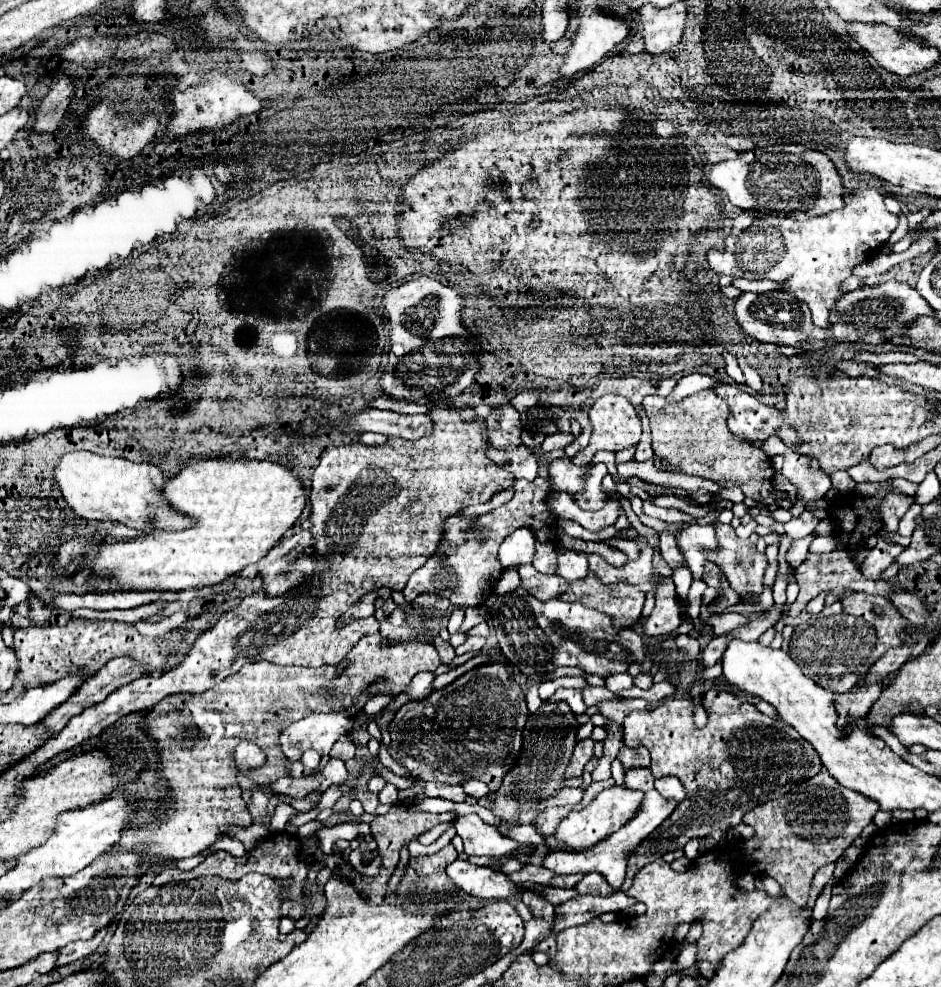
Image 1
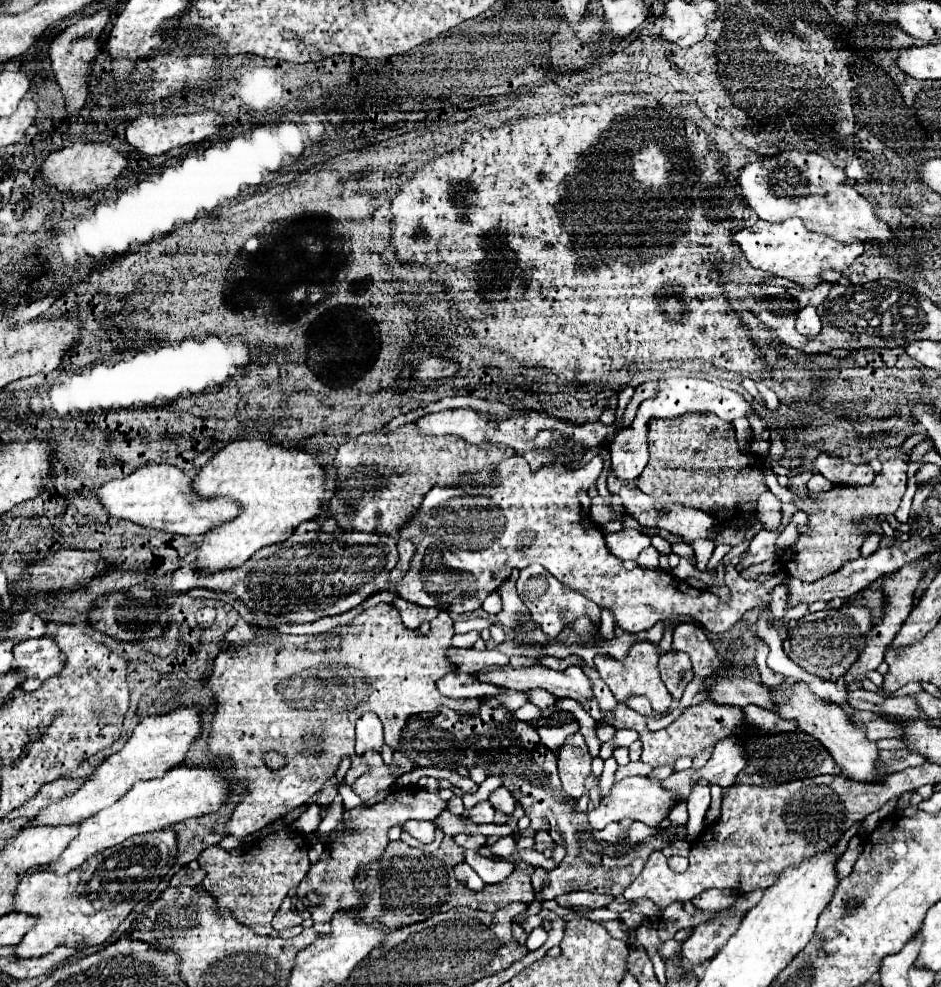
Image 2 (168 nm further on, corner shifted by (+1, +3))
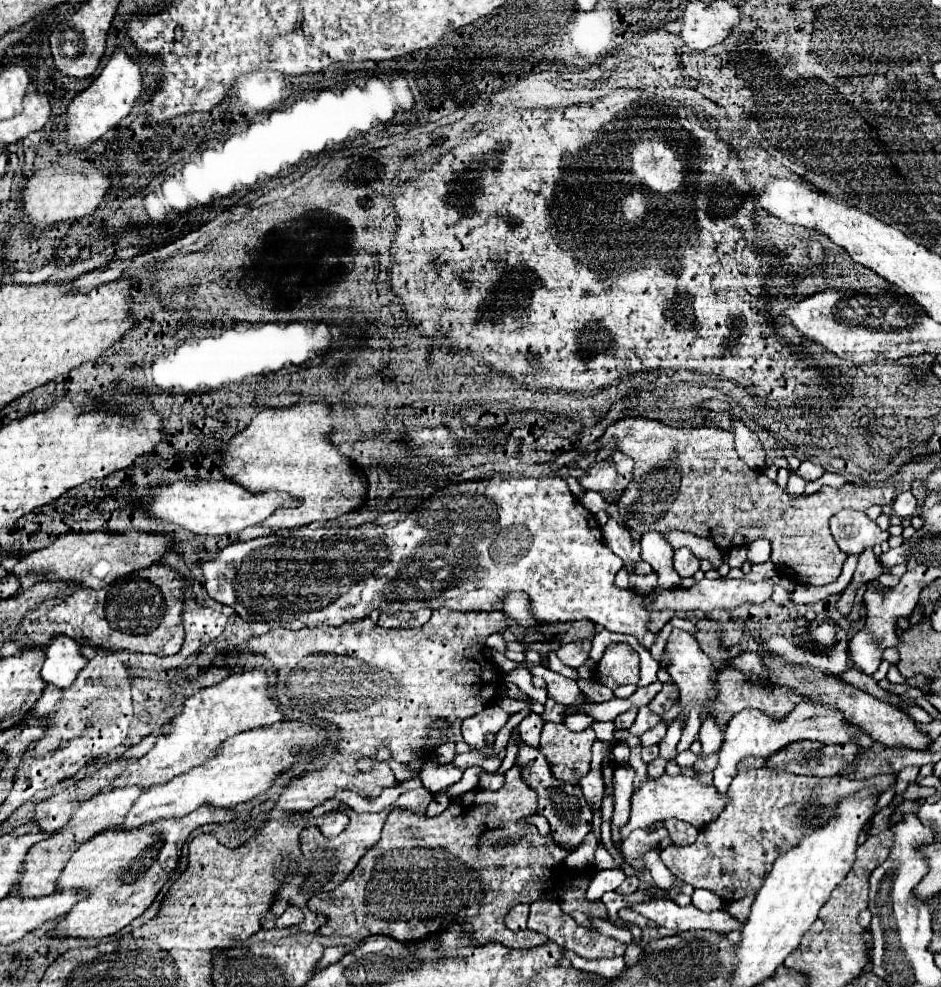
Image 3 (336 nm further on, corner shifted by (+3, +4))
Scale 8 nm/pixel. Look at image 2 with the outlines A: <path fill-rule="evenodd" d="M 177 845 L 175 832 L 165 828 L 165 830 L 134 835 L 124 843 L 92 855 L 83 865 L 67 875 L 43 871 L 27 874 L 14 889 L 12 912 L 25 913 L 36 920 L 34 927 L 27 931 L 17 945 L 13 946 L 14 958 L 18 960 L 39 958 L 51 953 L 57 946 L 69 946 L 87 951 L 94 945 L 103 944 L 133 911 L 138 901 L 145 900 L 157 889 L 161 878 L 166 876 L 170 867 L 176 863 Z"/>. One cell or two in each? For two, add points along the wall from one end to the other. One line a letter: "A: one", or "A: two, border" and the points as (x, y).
A: one

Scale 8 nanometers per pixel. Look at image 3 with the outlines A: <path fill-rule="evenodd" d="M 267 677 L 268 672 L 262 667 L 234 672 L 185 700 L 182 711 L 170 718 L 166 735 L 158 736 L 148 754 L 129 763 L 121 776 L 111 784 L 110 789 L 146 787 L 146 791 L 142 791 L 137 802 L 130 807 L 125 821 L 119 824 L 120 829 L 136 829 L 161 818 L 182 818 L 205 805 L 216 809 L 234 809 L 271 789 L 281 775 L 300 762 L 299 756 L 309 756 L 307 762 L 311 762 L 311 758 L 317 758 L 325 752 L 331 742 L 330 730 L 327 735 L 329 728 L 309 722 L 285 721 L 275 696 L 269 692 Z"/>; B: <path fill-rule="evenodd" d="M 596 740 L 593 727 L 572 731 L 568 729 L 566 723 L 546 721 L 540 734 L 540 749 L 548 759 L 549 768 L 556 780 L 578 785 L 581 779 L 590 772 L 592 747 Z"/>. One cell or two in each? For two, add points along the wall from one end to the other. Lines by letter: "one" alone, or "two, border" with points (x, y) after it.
A: two, border (284, 721), (236, 733), (203, 762), (162, 784), (151, 785), (146, 789)
B: one

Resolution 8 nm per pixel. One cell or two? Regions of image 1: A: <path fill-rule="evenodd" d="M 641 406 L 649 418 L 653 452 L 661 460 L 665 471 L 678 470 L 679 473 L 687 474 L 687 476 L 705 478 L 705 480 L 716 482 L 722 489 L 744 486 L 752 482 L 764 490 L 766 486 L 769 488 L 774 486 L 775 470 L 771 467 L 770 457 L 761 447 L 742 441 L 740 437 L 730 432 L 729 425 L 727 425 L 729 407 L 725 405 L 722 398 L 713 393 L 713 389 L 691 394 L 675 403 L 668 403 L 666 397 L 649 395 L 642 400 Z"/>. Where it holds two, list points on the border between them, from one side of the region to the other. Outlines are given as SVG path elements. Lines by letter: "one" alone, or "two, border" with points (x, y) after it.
A: one

